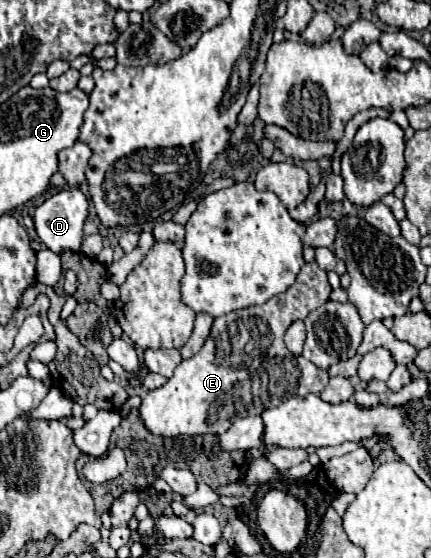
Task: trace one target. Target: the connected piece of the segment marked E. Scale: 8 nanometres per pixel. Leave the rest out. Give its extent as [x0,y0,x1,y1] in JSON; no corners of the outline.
[140,262,332,436]

